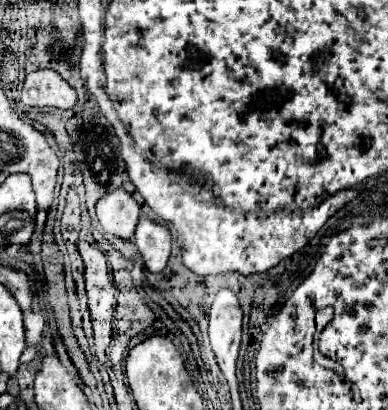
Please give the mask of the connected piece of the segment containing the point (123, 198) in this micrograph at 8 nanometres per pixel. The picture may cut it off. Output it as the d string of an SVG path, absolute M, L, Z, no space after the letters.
M117 188L105 194L97 204L97 218L101 222L103 232L119 238L131 238L137 226L137 218L141 214L139 204L133 200L129 192Z

